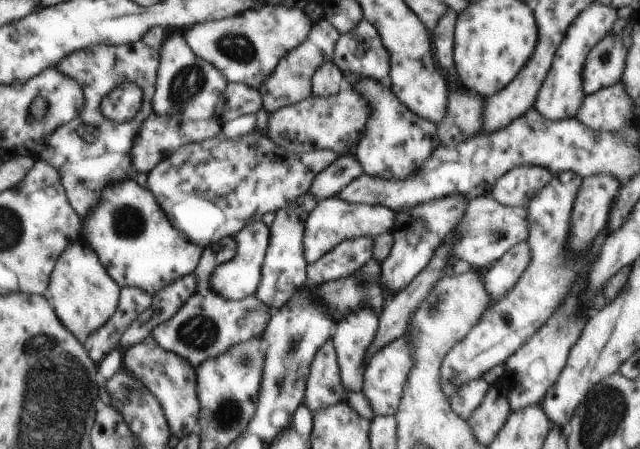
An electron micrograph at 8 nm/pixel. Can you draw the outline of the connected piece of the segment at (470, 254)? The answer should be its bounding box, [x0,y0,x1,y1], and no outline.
[444,196,529,271]

